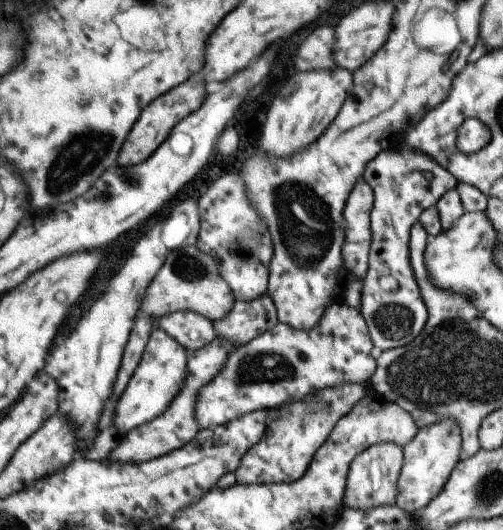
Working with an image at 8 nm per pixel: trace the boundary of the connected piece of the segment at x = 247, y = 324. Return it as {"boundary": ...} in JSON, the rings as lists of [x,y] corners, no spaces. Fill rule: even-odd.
{"boundary":[[[263,293],[260,297],[245,301],[235,301],[233,310],[221,321],[214,323],[217,337],[226,338],[237,344],[245,344],[266,328],[265,320],[269,308],[273,306],[272,298]]]}

